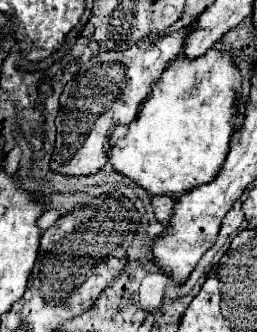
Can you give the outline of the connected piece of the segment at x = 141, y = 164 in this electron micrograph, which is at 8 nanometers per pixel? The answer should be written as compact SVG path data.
M212 48L212 52L206 52L200 56L200 60L180 60L180 56L172 58L156 82L156 88L152 88L148 100L144 100L140 106L136 118L126 126L126 134L112 140L108 160L112 162L114 170L130 176L154 196L170 192L180 196L190 188L210 182L222 168L230 148L230 138L234 134L232 120L236 116L236 98L240 88L240 70L228 52Z

